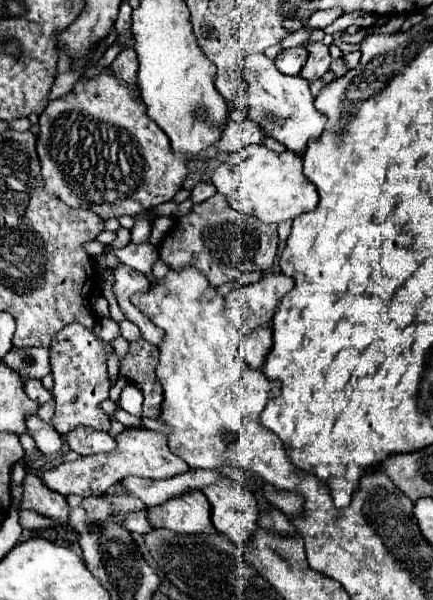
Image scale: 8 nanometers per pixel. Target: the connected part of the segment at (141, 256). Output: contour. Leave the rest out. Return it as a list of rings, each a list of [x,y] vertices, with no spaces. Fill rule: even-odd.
[[[129,243],[125,248],[119,250],[107,245],[105,252],[114,253],[121,260],[121,263],[137,269],[144,275],[152,271],[152,266],[159,257],[158,249],[150,243],[140,245]]]

